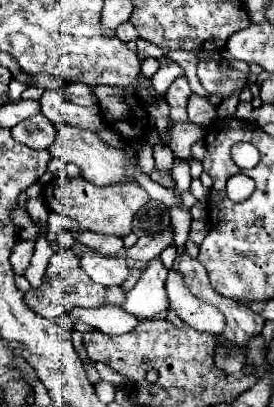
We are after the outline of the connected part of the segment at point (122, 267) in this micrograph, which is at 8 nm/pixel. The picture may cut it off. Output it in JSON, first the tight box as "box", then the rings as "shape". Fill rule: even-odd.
{"box":[81,251,129,287],"shape":[[[97,251],[83,253],[81,267],[87,271],[87,275],[103,285],[103,287],[121,287],[129,277],[129,263],[125,257],[105,257]]]}

